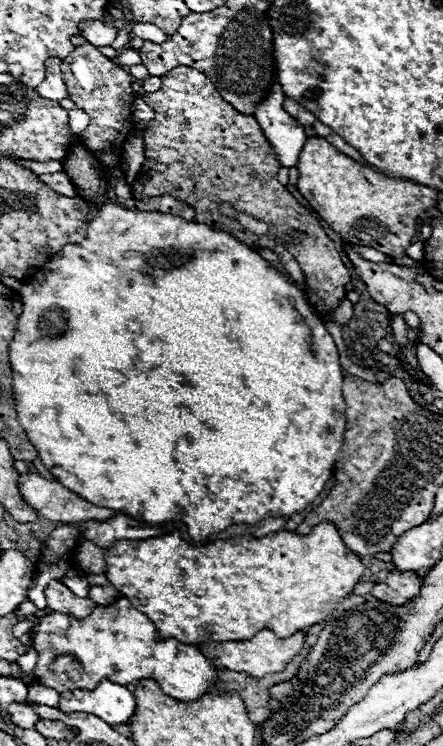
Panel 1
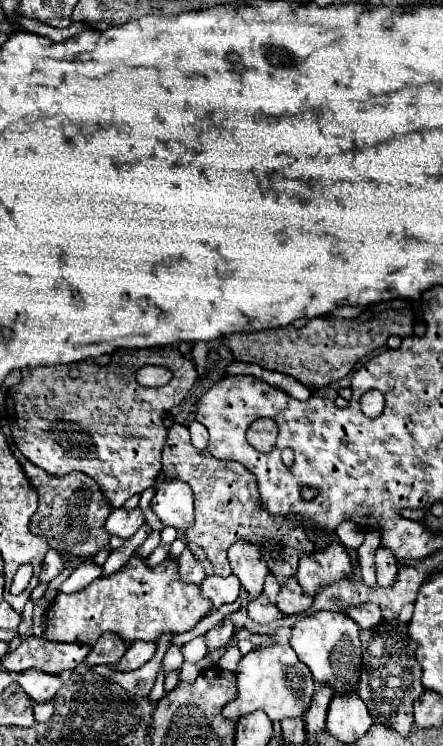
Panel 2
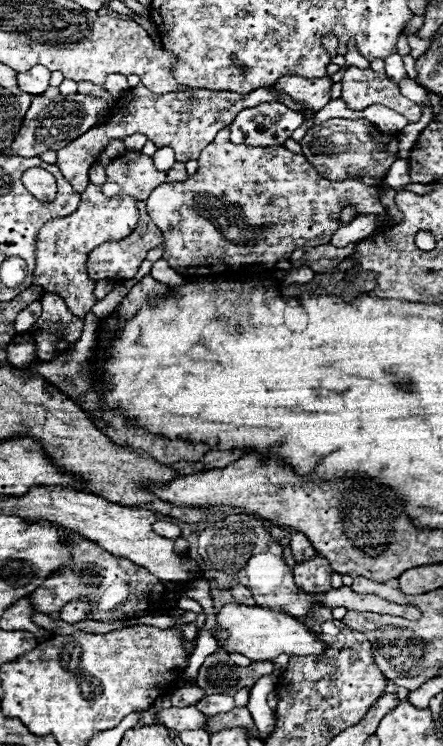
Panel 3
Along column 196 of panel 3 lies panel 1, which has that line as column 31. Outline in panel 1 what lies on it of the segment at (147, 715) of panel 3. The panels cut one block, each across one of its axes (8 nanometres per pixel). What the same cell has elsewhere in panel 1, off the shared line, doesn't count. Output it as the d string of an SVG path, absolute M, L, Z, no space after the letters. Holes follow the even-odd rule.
M10 704L10 706L8 706L8 714L10 714L10 720L12 720L16 726L24 728L24 730L34 728L36 722L40 720L40 718L32 712L32 708L26 706L26 704Z

